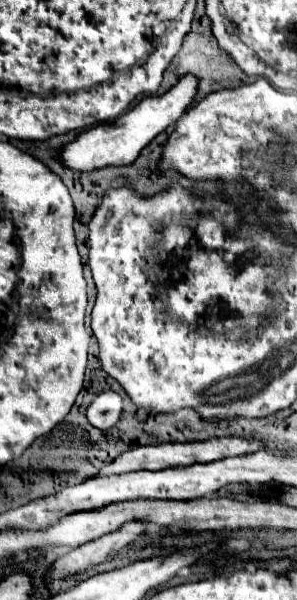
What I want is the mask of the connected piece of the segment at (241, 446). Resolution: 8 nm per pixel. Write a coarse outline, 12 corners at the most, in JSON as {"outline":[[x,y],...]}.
{"outline":[[224,437],[136,447],[100,475],[210,463],[264,449]]}

